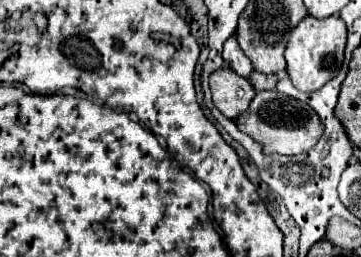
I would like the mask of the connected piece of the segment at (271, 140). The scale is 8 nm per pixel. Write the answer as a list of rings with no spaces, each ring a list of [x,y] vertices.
[[[277,90],[273,92],[257,92],[253,98],[249,110],[237,118],[237,128],[245,134],[249,134],[253,140],[263,144],[263,152],[271,154],[301,154],[311,150],[323,136],[323,124],[317,116],[317,112],[295,98],[289,98]]]

